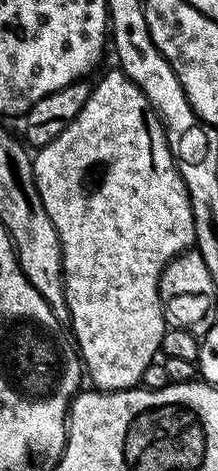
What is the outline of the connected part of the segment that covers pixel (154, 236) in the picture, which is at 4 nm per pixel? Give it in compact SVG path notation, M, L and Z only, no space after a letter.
M112 68L112 71L92 86L92 95L86 100L82 112L50 144L39 147L35 151L32 160L32 171L36 177L36 187L38 196L42 196L42 204L58 232L58 240L62 248L62 260L64 261L64 291L66 292L66 304L68 305L67 321L72 322L70 334L74 339L74 345L80 355L80 361L83 369L93 387L97 390L130 390L139 387L142 383L142 372L146 372L148 365L157 361L161 353L160 345L162 336L166 329L164 320L164 308L160 305L160 273L164 271L164 266L172 258L177 258L183 254L196 241L196 229L194 228L194 216L190 208L190 200L186 192L186 184L176 167L176 159L172 157L168 141L164 135L164 126L160 123L160 117L154 112L150 100L118 68Z

